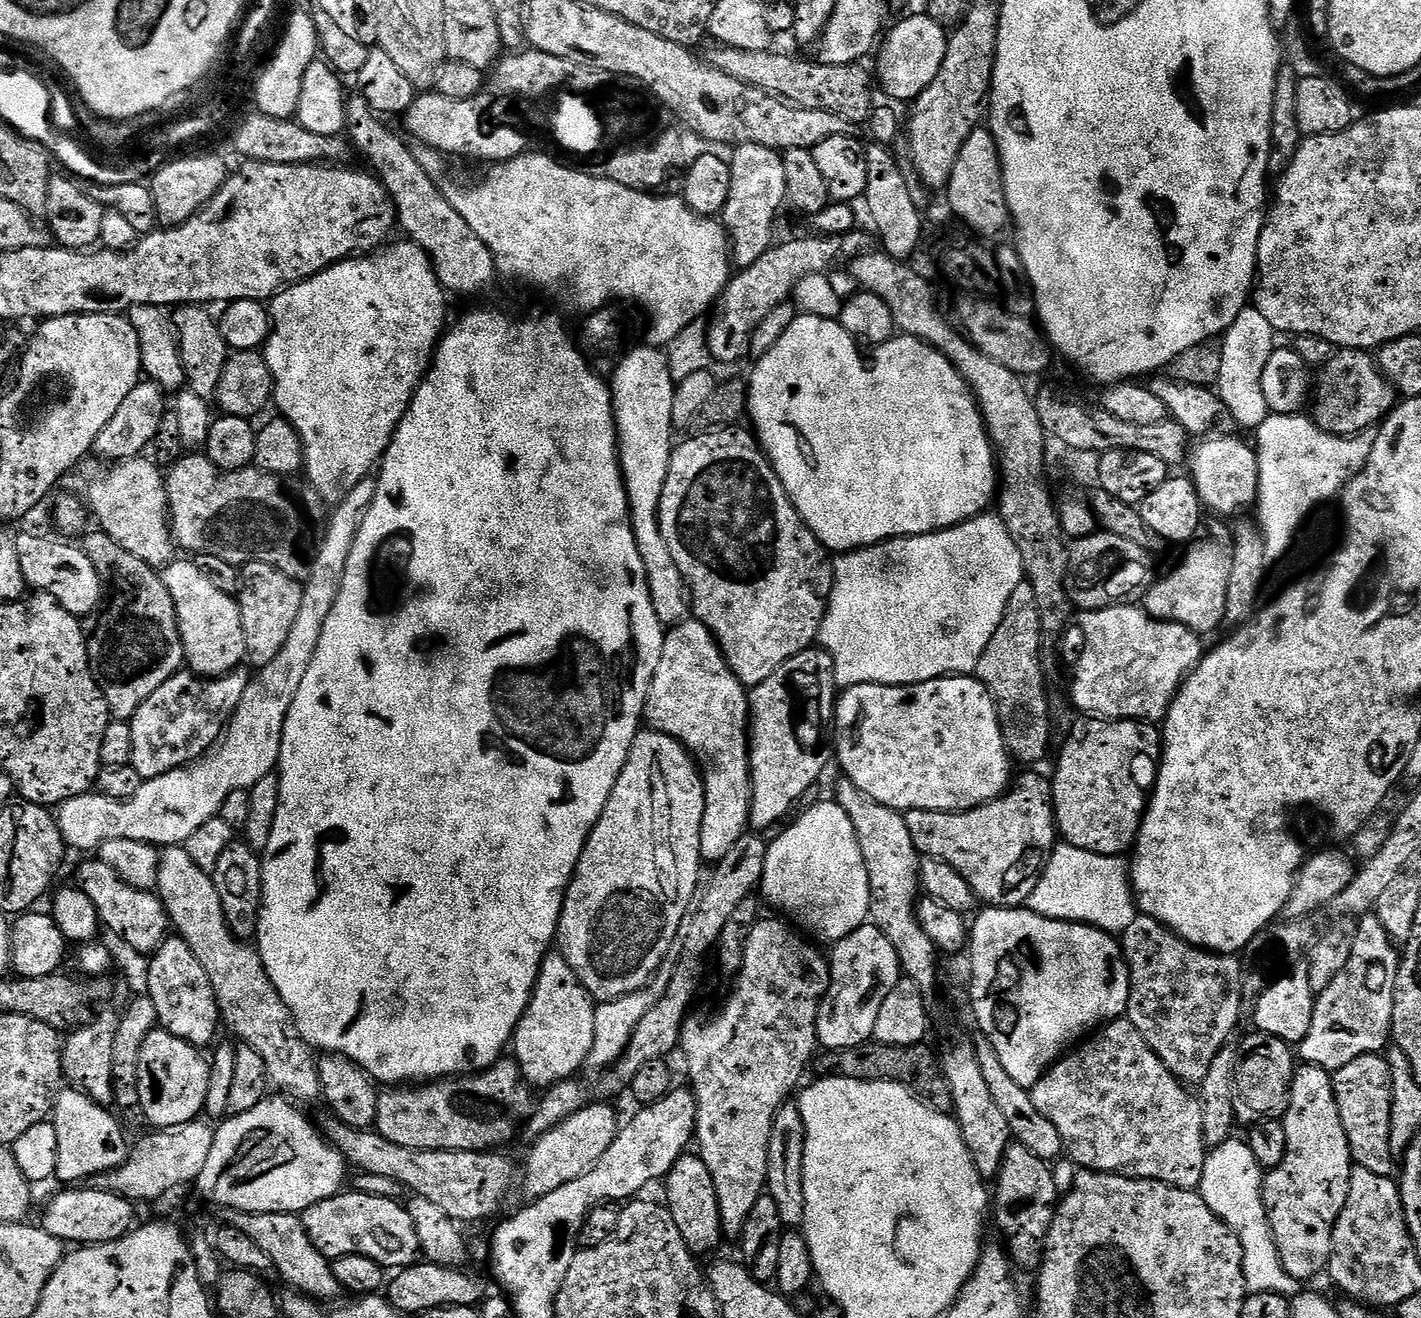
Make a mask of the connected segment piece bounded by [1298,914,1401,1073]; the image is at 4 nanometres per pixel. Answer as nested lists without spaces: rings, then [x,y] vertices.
[[[1365,914],[1359,917],[1354,928],[1350,958],[1342,974],[1338,974],[1338,978],[1334,978],[1334,982],[1330,982],[1330,986],[1326,986],[1326,990],[1316,997],[1310,1030],[1298,1052],[1299,1059],[1304,1064],[1313,1064],[1319,1068],[1325,1068],[1327,1072],[1334,1073],[1342,1070],[1342,1066],[1347,1066],[1349,1062],[1354,1062],[1354,1058],[1375,1056],[1385,1051],[1383,1048],[1390,1044],[1392,1034],[1392,1007],[1400,958],[1401,953],[1397,945],[1389,939],[1375,914]]]

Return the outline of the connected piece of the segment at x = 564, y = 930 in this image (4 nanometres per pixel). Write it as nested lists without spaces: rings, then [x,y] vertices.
[[[651,730],[637,732],[630,754],[614,782],[614,790],[610,794],[598,822],[593,826],[588,839],[584,841],[584,849],[580,855],[580,861],[576,864],[576,872],[572,876],[572,881],[568,883],[568,888],[564,891],[564,905],[560,910],[560,920],[556,926],[555,943],[558,945],[559,955],[563,956],[565,962],[574,970],[574,974],[580,979],[580,984],[588,991],[588,995],[592,997],[593,1001],[617,1000],[630,995],[631,992],[639,992],[651,981],[648,979],[659,970],[664,955],[671,948],[673,951],[676,931],[682,922],[684,911],[688,909],[690,898],[702,880],[702,872],[700,876],[700,867],[702,867],[700,826],[704,809],[704,788],[701,773],[697,769],[695,772],[691,763],[693,764],[693,761],[690,759],[689,753],[676,740],[671,740],[661,732]]]

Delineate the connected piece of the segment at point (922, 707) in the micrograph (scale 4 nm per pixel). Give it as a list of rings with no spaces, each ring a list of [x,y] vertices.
[[[975,675],[943,676],[930,682],[921,684],[907,684],[906,686],[886,686],[885,684],[859,684],[853,688],[843,689],[835,697],[834,711],[830,721],[830,744],[836,747],[836,760],[844,771],[843,779],[853,784],[862,795],[869,800],[878,802],[887,808],[893,808],[895,812],[905,813],[914,810],[926,810],[927,812],[969,812],[971,808],[982,806],[991,800],[997,800],[1003,796],[1010,787],[1013,779],[1013,761],[1010,759],[1010,748],[1004,745],[1004,732],[1000,729],[1000,716],[996,713],[997,701],[986,690],[983,683],[976,679]]]

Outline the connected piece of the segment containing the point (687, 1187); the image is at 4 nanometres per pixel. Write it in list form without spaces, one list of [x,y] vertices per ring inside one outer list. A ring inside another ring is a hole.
[[[685,1154],[674,1162],[674,1166],[662,1181],[664,1187],[663,1203],[668,1213],[674,1218],[674,1226],[678,1226],[678,1234],[688,1243],[692,1255],[703,1258],[707,1252],[712,1252],[719,1246],[724,1236],[724,1227],[720,1225],[720,1211],[714,1184],[706,1166],[700,1160],[699,1155]]]

